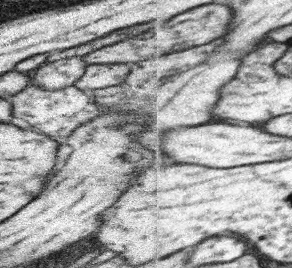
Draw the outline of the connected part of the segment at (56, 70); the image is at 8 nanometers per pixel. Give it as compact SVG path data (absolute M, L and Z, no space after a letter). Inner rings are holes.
M78 56L45 62L36 69L29 84L42 90L60 90L72 86L83 75L85 66Z

